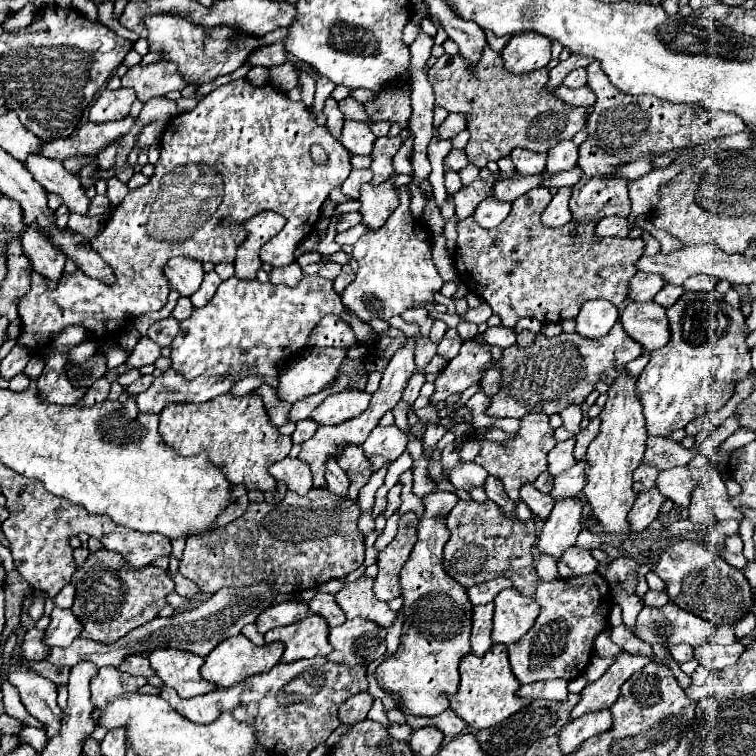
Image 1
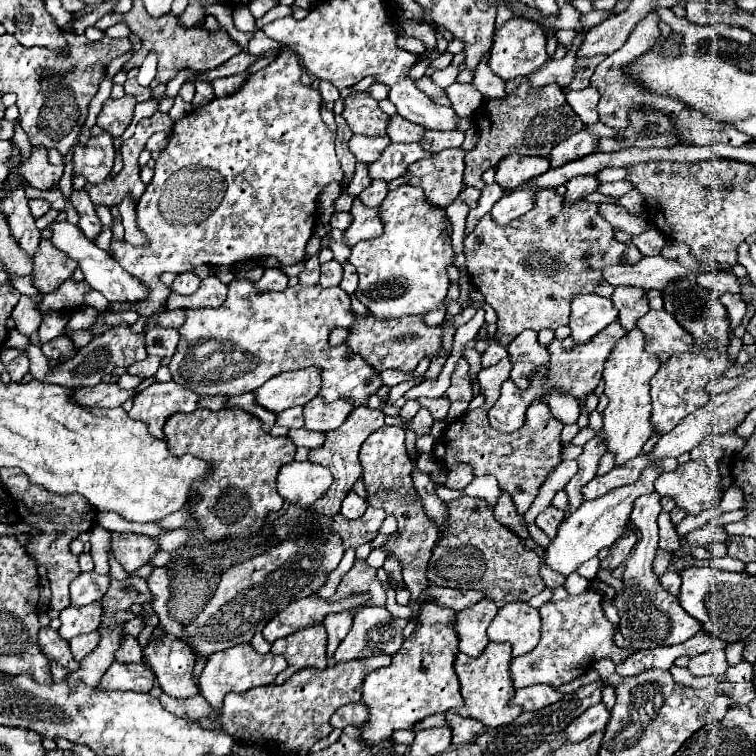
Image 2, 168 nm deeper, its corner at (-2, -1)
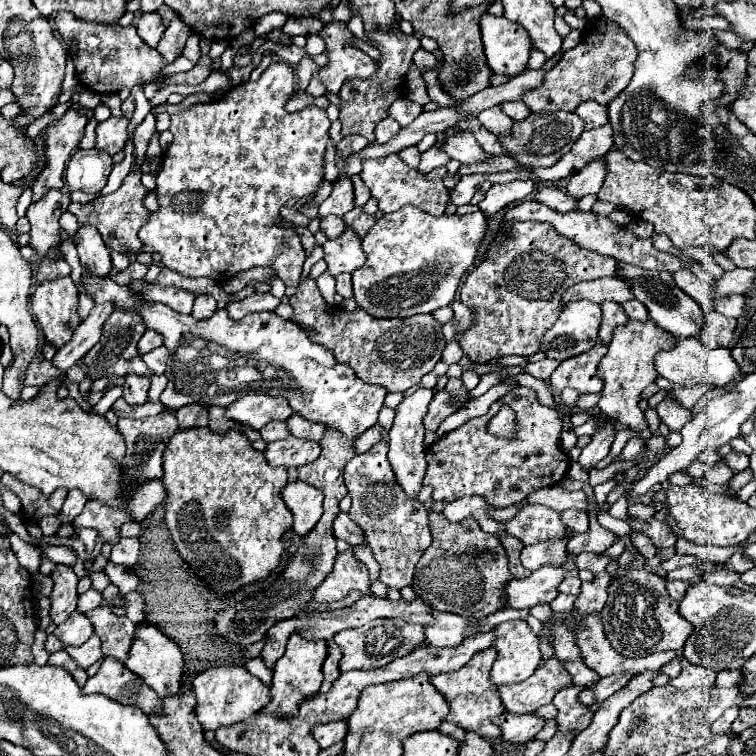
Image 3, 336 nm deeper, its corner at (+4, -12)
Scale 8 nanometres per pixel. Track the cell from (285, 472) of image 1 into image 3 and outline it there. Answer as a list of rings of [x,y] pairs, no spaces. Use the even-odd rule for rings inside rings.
[[[289,482],[281,490],[283,502],[293,512],[293,530],[299,536],[305,536],[323,514],[323,492],[313,488],[307,482]]]

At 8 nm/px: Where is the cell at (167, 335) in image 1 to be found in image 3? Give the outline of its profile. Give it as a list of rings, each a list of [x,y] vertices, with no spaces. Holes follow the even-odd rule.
[[[159,346],[147,354],[143,354],[143,362],[155,372],[155,374],[163,374],[165,372],[165,364],[167,364],[169,352],[165,346]]]

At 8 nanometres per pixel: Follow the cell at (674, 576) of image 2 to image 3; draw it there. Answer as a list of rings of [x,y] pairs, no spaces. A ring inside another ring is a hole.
[[[675,580],[675,582],[667,582],[667,592],[669,592],[669,596],[673,598],[673,600],[681,600],[683,596],[685,596],[685,590],[689,588],[689,582],[685,582],[685,580]]]

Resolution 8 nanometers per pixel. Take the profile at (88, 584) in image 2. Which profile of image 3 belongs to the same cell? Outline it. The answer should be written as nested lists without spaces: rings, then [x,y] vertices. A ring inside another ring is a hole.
[[[89,588],[87,592],[79,594],[77,610],[79,610],[79,612],[89,612],[89,610],[93,610],[93,608],[99,608],[101,598],[103,598],[103,596],[101,596],[101,592],[97,592],[95,588]]]

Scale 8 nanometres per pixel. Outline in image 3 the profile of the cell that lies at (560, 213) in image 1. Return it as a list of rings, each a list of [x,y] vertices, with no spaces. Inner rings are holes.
[[[603,158],[593,160],[583,170],[579,170],[577,174],[571,176],[571,180],[567,184],[567,194],[575,200],[583,198],[587,194],[597,194],[601,184],[603,184],[605,174],[607,174],[607,170],[605,170],[605,164],[603,164]]]

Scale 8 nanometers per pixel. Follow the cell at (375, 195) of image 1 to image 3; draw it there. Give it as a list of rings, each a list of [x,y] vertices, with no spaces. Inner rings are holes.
[[[347,228],[339,238],[327,240],[323,244],[327,272],[331,276],[339,276],[343,272],[353,272],[355,268],[365,264],[365,252],[361,248],[361,236],[355,236],[351,228]]]

